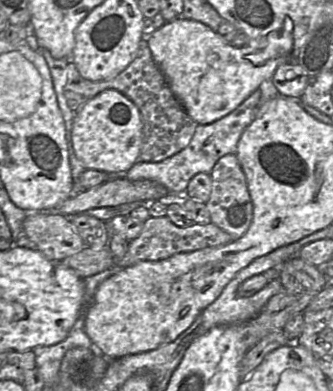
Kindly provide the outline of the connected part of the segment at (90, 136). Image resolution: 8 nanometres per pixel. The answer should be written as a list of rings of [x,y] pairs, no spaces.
[[[106,89],[74,114],[72,144],[76,158],[86,169],[106,173],[127,172],[139,161],[143,122],[138,107],[124,94]]]

